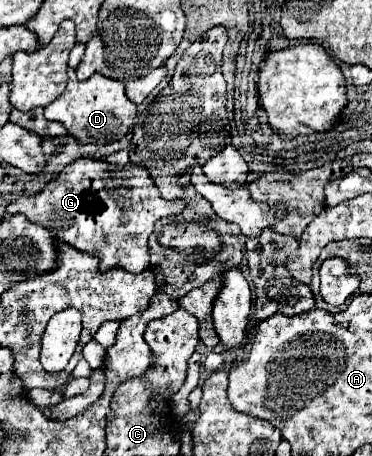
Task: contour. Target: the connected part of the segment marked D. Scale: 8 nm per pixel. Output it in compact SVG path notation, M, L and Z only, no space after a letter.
M67 69L69 83L65 93L45 107L45 117L49 121L59 121L67 127L69 135L73 135L79 143L97 143L105 145L111 141L123 139L133 127L133 119L137 115L137 105L127 99L123 93L125 83L103 77L101 73L91 75L87 81L79 81L75 77L75 69Z

